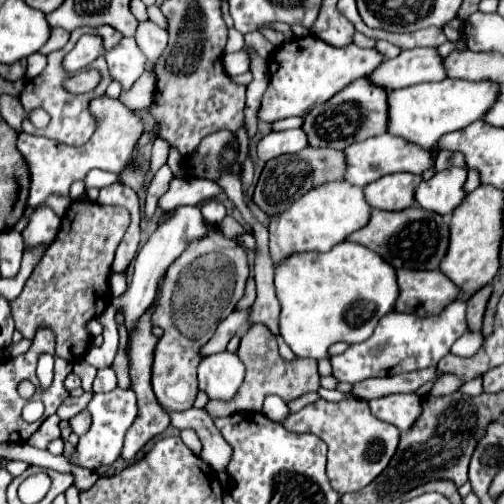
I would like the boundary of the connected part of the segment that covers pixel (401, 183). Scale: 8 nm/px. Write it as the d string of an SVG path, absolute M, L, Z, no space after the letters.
M392 173L368 183L364 187L364 199L370 207L384 211L402 211L414 203L414 191L420 183L420 175L414 173Z

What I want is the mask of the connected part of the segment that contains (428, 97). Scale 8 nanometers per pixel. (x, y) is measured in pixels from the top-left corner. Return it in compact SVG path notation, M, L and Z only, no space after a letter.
M444 79L438 83L418 83L388 93L388 127L386 133L402 137L420 149L434 149L444 133L466 127L484 117L496 99L496 83L472 83L464 79Z

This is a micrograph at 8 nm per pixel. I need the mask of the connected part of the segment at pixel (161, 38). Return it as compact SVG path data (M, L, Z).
M140 21L136 27L136 33L134 33L134 39L136 39L138 47L142 49L142 53L148 57L148 61L154 63L162 55L164 47L168 43L168 31L158 27L152 21Z

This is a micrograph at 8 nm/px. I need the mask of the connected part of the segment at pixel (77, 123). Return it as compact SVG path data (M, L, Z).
M68 41L66 47L62 47L60 51L48 55L48 65L46 65L46 69L44 69L38 77L34 77L34 79L28 81L28 85L24 87L24 91L22 91L22 95L20 95L20 101L22 101L24 109L26 109L26 113L30 113L32 109L44 109L44 111L50 115L48 127L38 129L38 127L32 125L30 119L24 119L22 131L28 131L28 133L32 133L32 135L50 137L50 139L54 139L54 141L60 141L60 143L66 143L66 145L72 145L72 147L80 147L80 145L84 145L84 143L92 137L92 131L96 129L96 127L94 127L94 119L92 119L92 115L90 115L90 111L88 111L88 103L90 103L92 99L96 99L96 97L100 97L100 95L106 93L108 85L112 83L112 77L110 77L110 71L108 71L108 67L106 67L104 57L98 57L98 59L92 63L92 67L102 71L102 81L100 81L100 85L98 85L94 91L84 93L84 95L72 95L72 93L64 91L64 89L62 89L62 79L66 79L68 71L64 71L62 59L64 59L64 55L66 55L74 45L76 45L76 43Z

